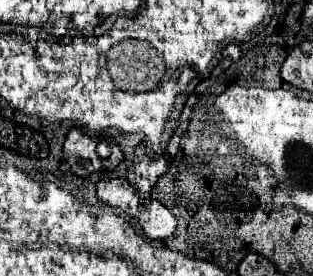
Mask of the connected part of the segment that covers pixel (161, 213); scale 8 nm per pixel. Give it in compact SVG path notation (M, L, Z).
M144 194L144 234L152 240L164 240L176 232L176 218L158 200Z

